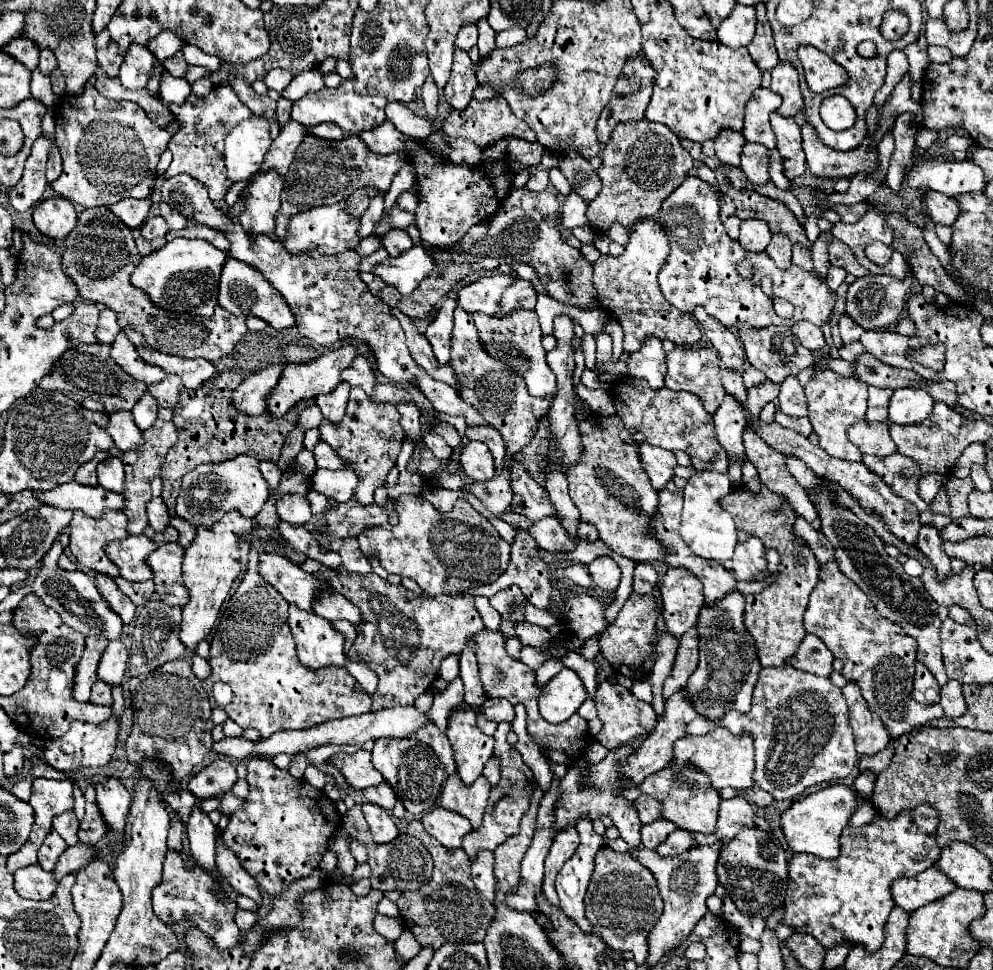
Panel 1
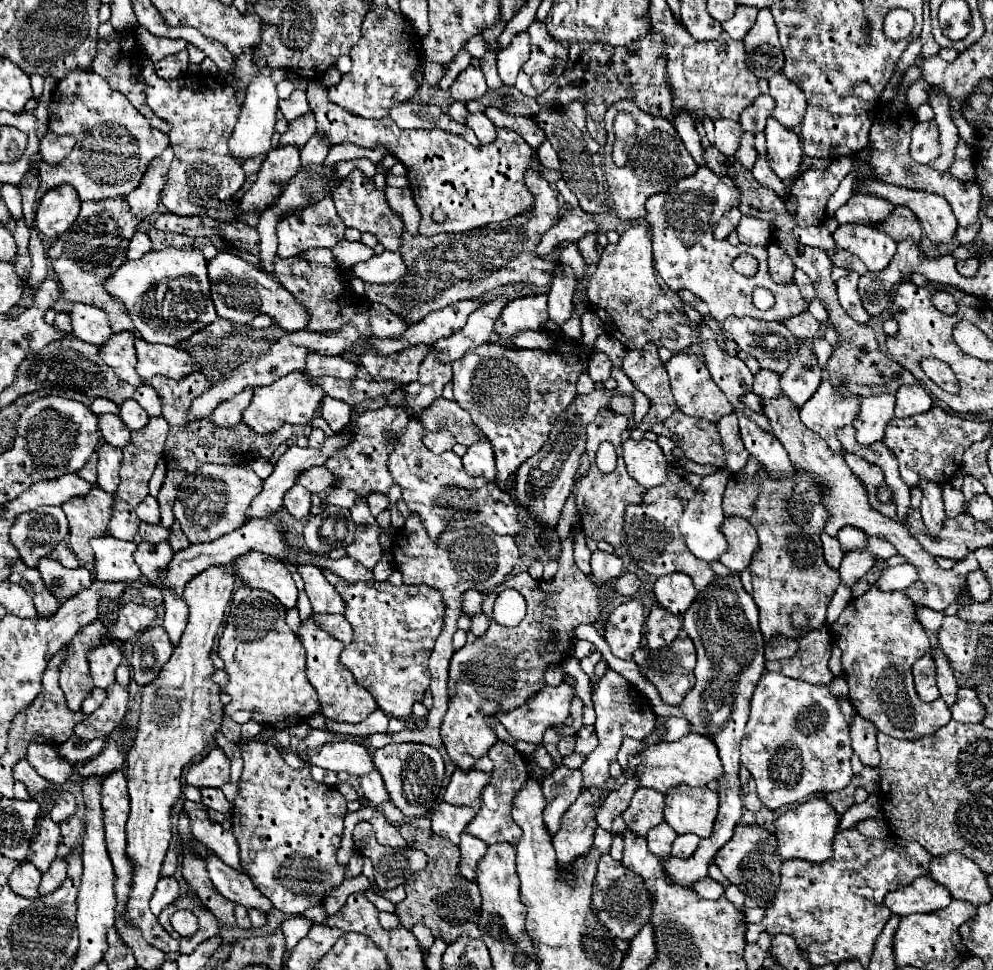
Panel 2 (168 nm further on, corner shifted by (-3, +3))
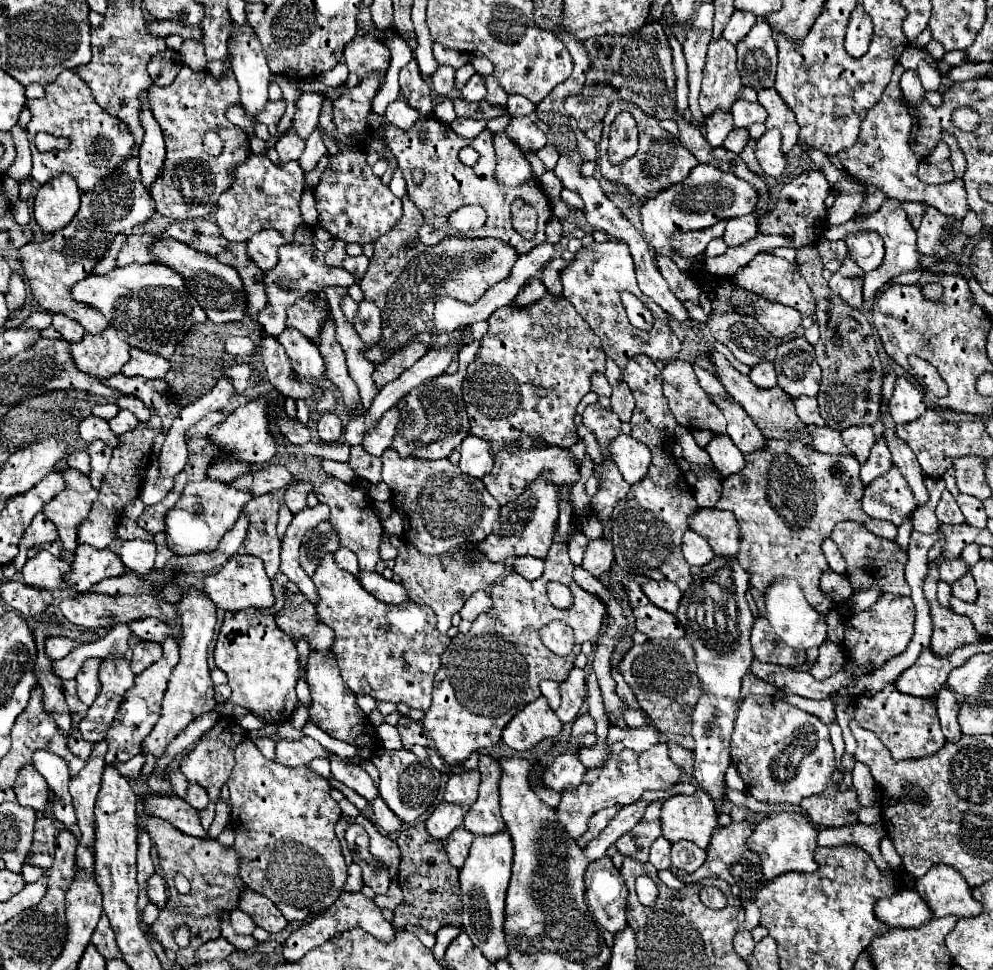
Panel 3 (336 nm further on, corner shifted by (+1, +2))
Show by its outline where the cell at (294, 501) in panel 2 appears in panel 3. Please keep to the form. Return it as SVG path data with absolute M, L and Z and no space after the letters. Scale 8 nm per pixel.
M296 480L292 486L286 488L284 500L286 500L286 506L292 510L292 514L298 514L302 508L306 508L306 496L310 492L312 492L312 482Z

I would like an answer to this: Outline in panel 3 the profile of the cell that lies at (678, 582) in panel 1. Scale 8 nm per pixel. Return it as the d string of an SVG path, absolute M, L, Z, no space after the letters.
M648 580L642 586L644 594L650 598L650 602L654 602L658 608L676 614L678 610L678 602L682 600L682 592L678 590L678 586L674 586L674 582L670 580Z

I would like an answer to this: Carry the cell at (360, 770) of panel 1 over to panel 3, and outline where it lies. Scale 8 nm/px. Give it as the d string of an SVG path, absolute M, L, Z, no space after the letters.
M280 738L276 742L276 762L296 768L296 766L308 766L314 758L332 758L336 756L332 750L326 750L320 746L314 738L300 738L300 740L284 740Z

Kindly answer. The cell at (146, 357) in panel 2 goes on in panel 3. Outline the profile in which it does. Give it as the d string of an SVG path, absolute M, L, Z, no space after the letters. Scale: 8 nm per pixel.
M130 348L130 360L124 364L122 374L124 376L144 376L144 378L164 378L170 370L170 360L142 352L138 348Z

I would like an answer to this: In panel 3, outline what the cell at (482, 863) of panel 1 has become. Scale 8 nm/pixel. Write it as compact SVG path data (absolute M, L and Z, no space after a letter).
M464 826L456 828L456 830L444 840L444 848L446 848L448 858L450 858L450 864L452 864L454 868L460 870L460 868L464 866L464 862L466 862L466 858L468 858L468 852L470 852L470 846L472 846L472 840L474 840L474 836L472 836Z

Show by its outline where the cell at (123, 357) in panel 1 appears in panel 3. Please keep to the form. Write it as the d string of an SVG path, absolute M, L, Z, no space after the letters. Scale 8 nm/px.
M106 328L102 334L96 334L96 336L86 334L80 342L72 344L72 358L78 366L78 370L104 380L104 378L110 378L110 374L120 374L122 366L130 358L130 346L118 338L114 328Z

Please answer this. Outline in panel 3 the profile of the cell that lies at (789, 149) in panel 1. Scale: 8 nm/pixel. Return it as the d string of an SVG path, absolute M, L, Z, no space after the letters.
M766 130L756 142L756 158L768 176L780 176L786 168L786 156L780 150L778 130Z

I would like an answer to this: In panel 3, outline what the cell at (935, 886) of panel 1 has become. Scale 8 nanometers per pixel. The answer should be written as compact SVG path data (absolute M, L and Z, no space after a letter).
M898 890L890 898L882 898L874 908L878 920L886 922L890 928L916 928L934 918L930 906L916 890Z

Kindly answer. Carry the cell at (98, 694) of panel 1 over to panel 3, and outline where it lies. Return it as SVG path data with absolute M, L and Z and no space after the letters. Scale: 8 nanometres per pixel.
M64 680L64 694L66 694L66 702L68 702L68 708L70 708L70 714L76 718L76 720L82 720L88 712L86 704L80 702L78 694L76 694L76 686L72 684L74 680Z

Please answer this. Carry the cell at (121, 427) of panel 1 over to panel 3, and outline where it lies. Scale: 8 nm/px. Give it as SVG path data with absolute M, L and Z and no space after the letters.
M88 416L82 424L80 424L80 436L86 440L86 442L94 442L94 440L102 440L106 442L110 448L116 448L118 446L118 436L110 430L108 422L102 420L102 418L96 418L96 416Z

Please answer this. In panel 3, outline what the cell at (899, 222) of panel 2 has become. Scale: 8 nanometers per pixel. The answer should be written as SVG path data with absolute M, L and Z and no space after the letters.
M904 202L902 208L904 208L904 212L908 214L914 230L918 230L920 218L922 218L922 212L924 212L924 204L920 204L920 202Z

